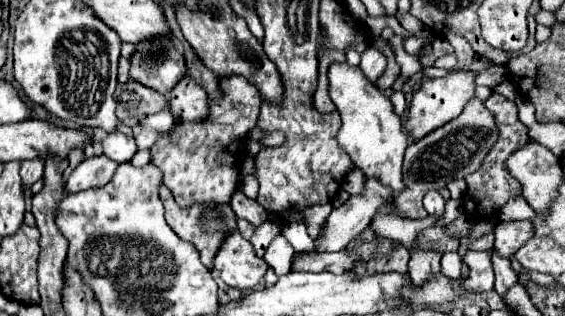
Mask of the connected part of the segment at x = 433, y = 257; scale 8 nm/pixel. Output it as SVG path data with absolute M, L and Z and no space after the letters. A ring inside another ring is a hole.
M413 248L411 260L409 260L409 274L413 278L413 284L421 286L431 276L437 276L441 272L439 260L441 260L441 256L437 252L421 252L421 250Z

